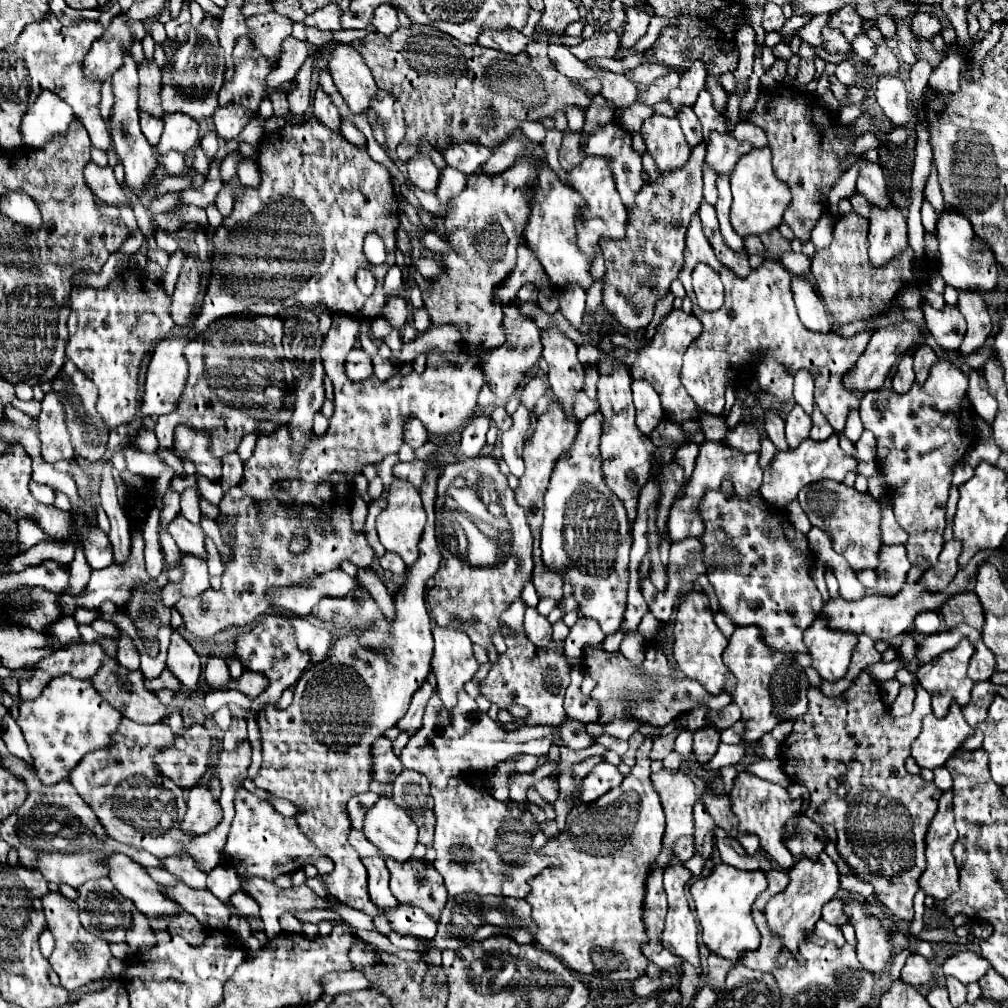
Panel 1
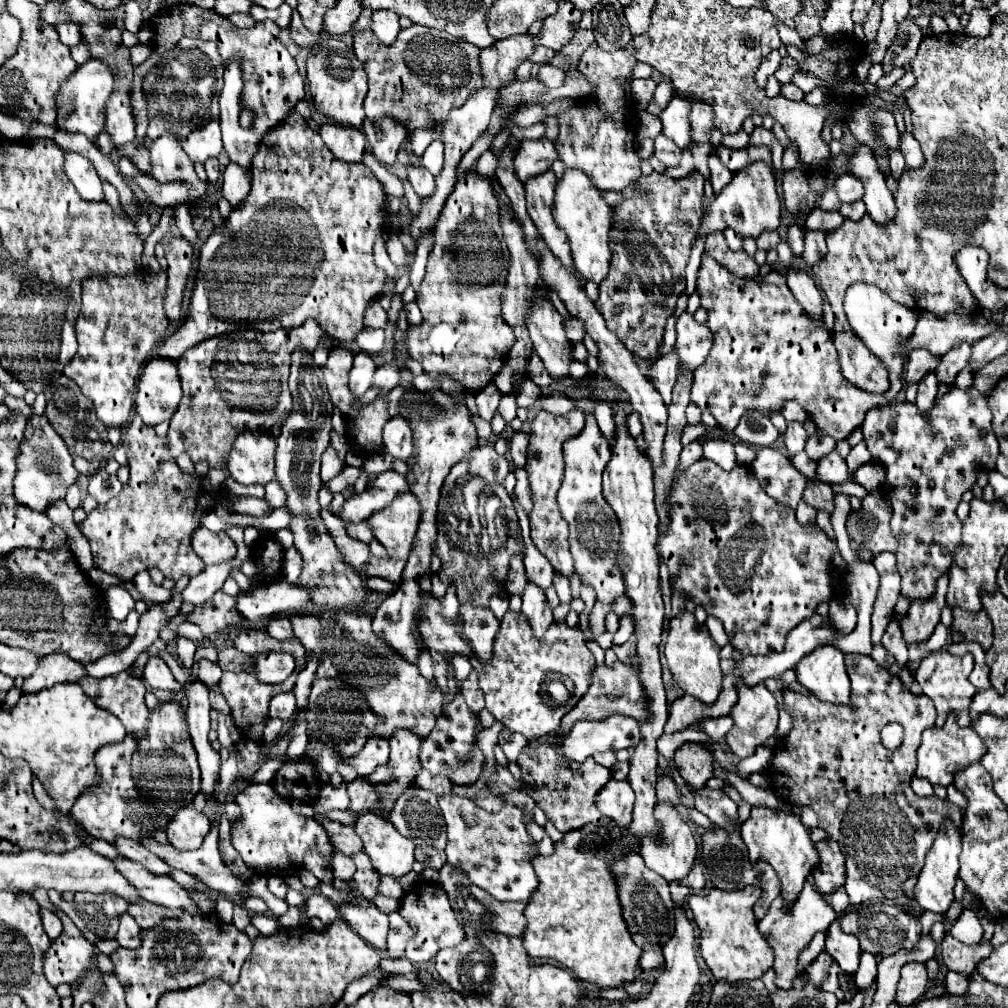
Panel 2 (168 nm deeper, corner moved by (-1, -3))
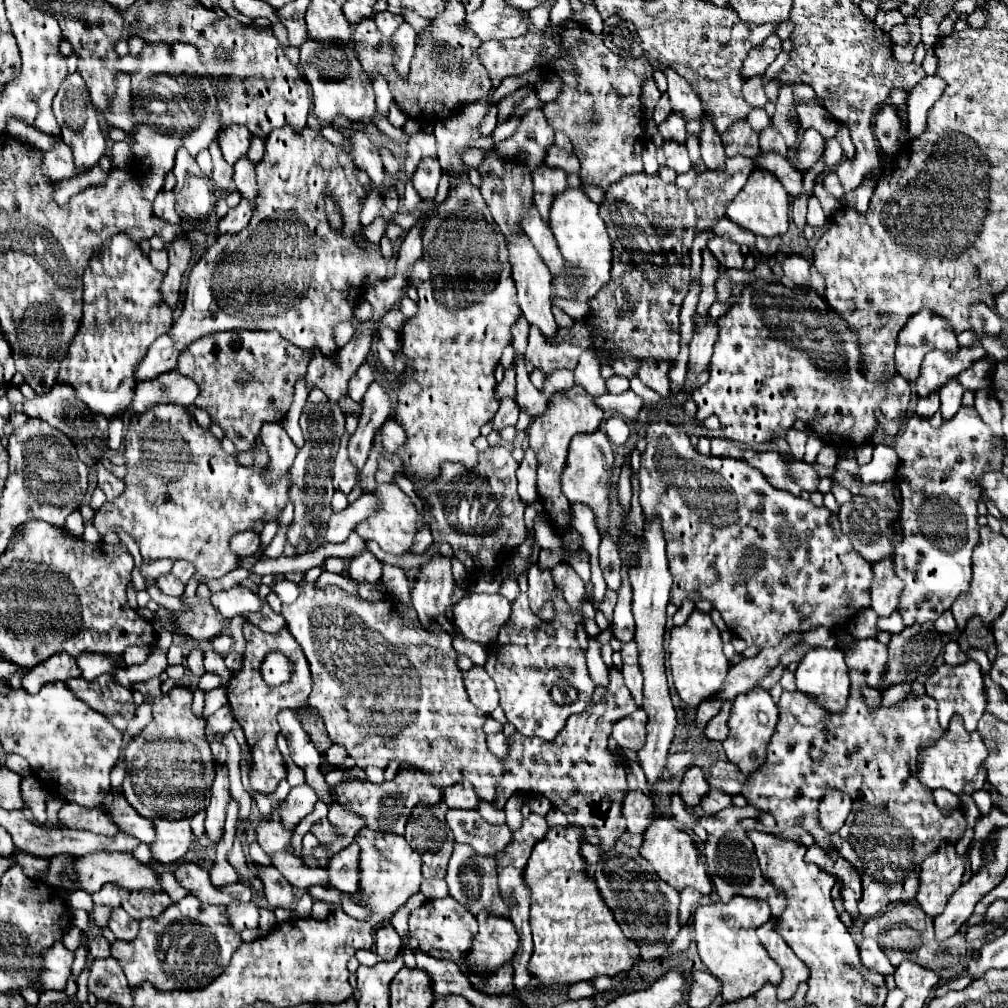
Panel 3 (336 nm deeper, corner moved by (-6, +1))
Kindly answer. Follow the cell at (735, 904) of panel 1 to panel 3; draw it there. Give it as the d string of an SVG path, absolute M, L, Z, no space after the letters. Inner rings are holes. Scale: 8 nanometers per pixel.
M734 896L728 904L716 902L708 906L698 906L694 914L694 932L696 932L696 946L698 956L708 968L722 982L722 998L724 1002L744 1000L756 994L766 982L778 984L782 970L774 960L770 960L768 952L762 948L758 936L754 934L758 926L770 920L770 906L766 902Z

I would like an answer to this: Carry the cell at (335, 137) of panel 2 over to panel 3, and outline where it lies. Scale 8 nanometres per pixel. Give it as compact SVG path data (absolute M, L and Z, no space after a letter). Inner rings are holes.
M362 130L352 132L348 140L352 144L352 160L354 160L354 164L370 176L372 184L382 186L382 182L384 182L384 166L382 166L378 148L370 142L370 138Z

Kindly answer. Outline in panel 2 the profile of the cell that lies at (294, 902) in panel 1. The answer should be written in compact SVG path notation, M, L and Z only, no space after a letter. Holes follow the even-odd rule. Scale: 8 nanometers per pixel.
M213 820L209 834L205 836L201 848L197 848L197 850L181 852L179 848L173 848L171 844L159 844L159 842L155 842L155 840L143 840L143 844L145 844L153 854L157 854L161 860L165 860L171 868L177 868L177 870L183 870L183 872L187 872L187 874L193 874L193 876L201 878L201 880L211 888L211 894L223 896L223 898L227 898L227 900L231 900L231 902L237 902L237 898L243 896L243 888L251 884L251 878L247 878L247 880L245 880L245 878L239 878L239 876L235 876L227 866L223 866L221 856L219 856L219 850L217 850L217 840L219 840L219 822Z

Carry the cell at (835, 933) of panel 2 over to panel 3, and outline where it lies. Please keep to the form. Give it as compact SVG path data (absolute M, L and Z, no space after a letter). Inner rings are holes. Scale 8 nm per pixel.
M866 938L864 944L860 946L860 956L862 956L862 962L866 962L866 968L876 970L880 974L894 974L894 966L890 964L890 960L886 958L884 950L878 946L876 940Z

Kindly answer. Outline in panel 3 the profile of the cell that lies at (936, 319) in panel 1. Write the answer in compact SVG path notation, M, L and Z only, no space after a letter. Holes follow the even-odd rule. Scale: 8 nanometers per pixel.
M950 380L950 384L946 384L946 388L940 390L940 414L944 420L952 418L962 404L962 394L964 388L958 384L958 380Z

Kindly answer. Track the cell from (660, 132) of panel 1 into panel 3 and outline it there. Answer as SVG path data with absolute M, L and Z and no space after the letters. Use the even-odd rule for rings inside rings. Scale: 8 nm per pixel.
M664 144L664 154L666 154L666 166L676 170L676 174L684 174L690 170L692 162L688 158L688 152L684 144Z

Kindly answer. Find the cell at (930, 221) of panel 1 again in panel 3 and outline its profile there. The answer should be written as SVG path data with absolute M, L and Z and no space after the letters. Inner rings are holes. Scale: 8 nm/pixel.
M926 76L918 84L916 90L910 90L910 96L908 96L908 120L910 120L908 134L910 134L910 140L924 132L928 110L942 96L944 88L946 88L946 82L942 78Z

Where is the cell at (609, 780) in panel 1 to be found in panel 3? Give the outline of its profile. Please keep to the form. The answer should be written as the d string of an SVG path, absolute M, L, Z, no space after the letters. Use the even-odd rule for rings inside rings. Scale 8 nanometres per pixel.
M638 790L628 792L624 806L622 806L622 814L624 814L624 818L628 822L628 830L632 834L644 834L654 818L654 802L652 802L652 798L644 796Z

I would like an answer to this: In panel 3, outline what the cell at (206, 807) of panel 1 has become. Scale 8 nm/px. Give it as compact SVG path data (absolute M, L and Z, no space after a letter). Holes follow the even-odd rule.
M152 820L156 840L150 844L152 860L172 864L192 848L192 830L188 820Z

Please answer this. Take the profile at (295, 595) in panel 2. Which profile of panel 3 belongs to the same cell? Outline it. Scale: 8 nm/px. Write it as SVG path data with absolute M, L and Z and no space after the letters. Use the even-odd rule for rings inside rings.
M234 586L230 590L222 590L222 592L214 592L210 598L212 606L226 616L228 620L232 620L236 614L248 614L248 612L258 612L260 604L264 602L258 594L254 594L252 590L244 588L244 586Z

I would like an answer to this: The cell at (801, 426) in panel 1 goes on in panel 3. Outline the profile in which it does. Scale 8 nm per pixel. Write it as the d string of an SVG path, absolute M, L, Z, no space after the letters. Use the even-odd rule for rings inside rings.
M790 428L790 432L786 432L786 442L790 444L792 456L794 456L796 460L802 460L802 458L804 458L806 440L808 440L808 434L806 434L806 432L800 432L800 430L794 430L794 428Z

